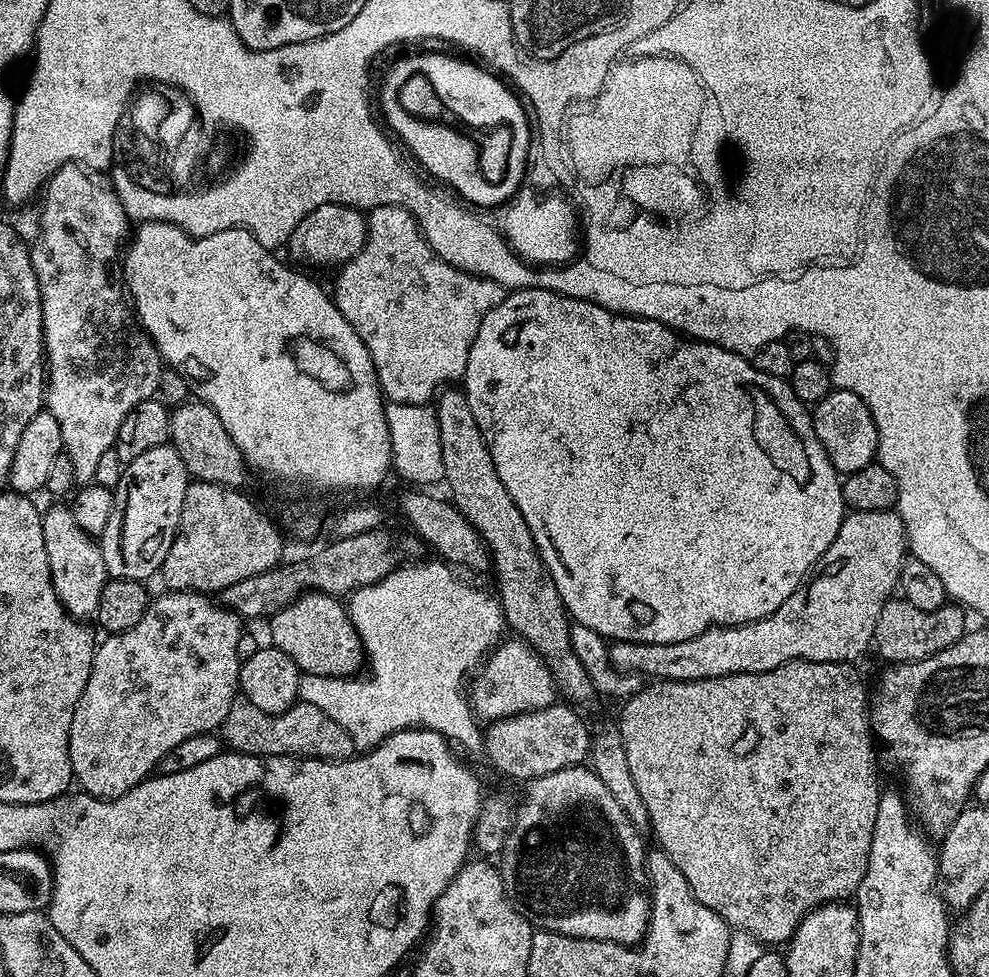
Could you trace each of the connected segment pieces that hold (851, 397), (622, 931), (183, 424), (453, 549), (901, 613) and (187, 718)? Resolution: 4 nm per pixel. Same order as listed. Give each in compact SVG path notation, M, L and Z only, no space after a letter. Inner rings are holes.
M836 388L814 405L810 415L814 434L818 442L822 442L822 450L826 450L837 473L847 474L854 470L862 470L862 466L877 459L878 430L874 426L874 418L866 402L862 402L858 394L850 394L846 390Z
M577 766L574 768L563 768L554 774L546 774L542 778L534 778L527 781L528 793L524 796L524 820L517 819L514 824L514 839L507 845L505 851L498 857L498 867L500 877L504 879L504 889L508 895L508 900L522 914L522 918L532 921L532 927L545 932L557 932L563 936L577 936L587 940L609 940L615 944L627 944L636 946L644 939L648 932L648 918L650 915L650 903L648 896L644 893L646 888L646 847L640 841L641 833L628 821L628 815L620 811L618 801L614 794L598 778L598 774L593 772L591 767Z
M185 402L170 412L170 443L178 450L178 458L186 466L192 480L224 484L228 488L243 489L244 479L250 476L250 469L245 464L238 446L226 434L226 426L222 426L222 418L214 414L209 404Z
M416 490L420 492L404 492L400 496L400 512L404 515L404 520L409 524L411 531L425 545L428 544L437 552L441 561L449 565L457 566L461 564L464 568L469 568L472 572L489 571L492 568L492 558L488 555L488 548L484 545L483 538L470 526L470 522L457 510L456 505L447 499L439 500L436 496L431 496L431 491Z
M893 598L882 606L882 614L878 614L878 626L874 630L874 652L882 659L888 660L889 665L909 664L922 658L930 658L961 640L966 631L964 625L963 607L955 603L946 602L938 610L918 610L918 606L910 606L910 602L903 598Z
M165 591L165 596L160 596L149 603L146 614L142 614L142 622L138 626L130 626L125 632L114 632L105 635L97 643L96 653L92 659L90 678L86 682L86 690L82 698L78 698L78 706L74 710L74 722L70 722L70 766L77 785L81 784L83 791L99 800L113 800L126 794L134 786L149 779L159 769L160 760L178 746L178 742L186 742L186 738L194 738L194 734L216 732L223 724L226 714L230 714L230 706L238 699L240 692L240 665L238 658L238 638L242 631L241 617L229 608L217 602L211 595L199 592Z

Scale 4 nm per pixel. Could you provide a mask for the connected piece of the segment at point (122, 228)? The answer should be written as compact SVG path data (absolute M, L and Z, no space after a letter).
M67 164L49 178L42 192L44 209L40 212L40 233L30 244L42 304L46 410L58 418L64 451L70 462L74 462L74 478L80 486L95 481L98 461L102 454L115 449L118 430L126 414L130 414L138 402L156 396L162 371L160 352L140 327L122 287L122 249L130 236L128 215L116 189L92 176L95 175L79 164Z

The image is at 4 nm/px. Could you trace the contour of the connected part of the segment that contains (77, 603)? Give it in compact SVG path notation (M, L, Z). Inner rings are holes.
M56 502L49 512L42 516L42 538L46 542L46 558L50 562L50 578L58 598L69 616L88 618L95 613L98 598L110 577L106 562L100 553L99 543L74 522L71 507ZM88 616L88 617L84 617Z

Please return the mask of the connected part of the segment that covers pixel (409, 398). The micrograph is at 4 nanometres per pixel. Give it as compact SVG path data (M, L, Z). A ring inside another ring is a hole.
M378 206L367 213L366 219L368 221L368 237L362 250L358 250L358 254L354 254L354 258L350 258L337 271L340 273L336 276L336 292L334 291L336 305L342 318L346 318L346 322L350 322L350 326L354 326L358 338L362 338L362 342L374 362L374 370L380 383L381 393L393 404L428 404L441 391L442 386L449 382L463 381L466 362L470 358L470 346L478 334L478 326L482 326L482 318L486 318L486 314L490 314L490 310L494 306L498 306L498 302L504 300L506 289L493 280L472 276L468 272L458 270L445 262L441 256L436 255L435 250L428 245L428 240L424 237L424 231L420 229L419 222L410 214L410 210L406 210L402 206Z

